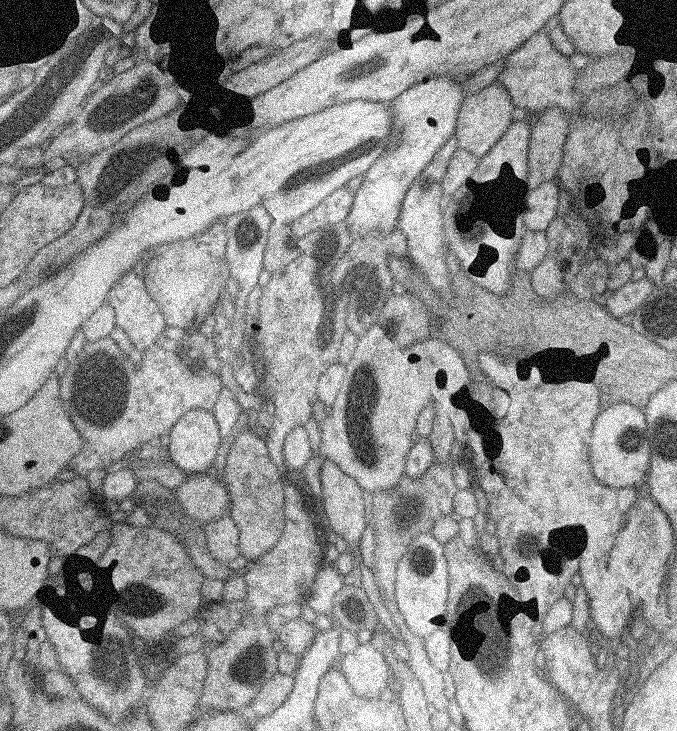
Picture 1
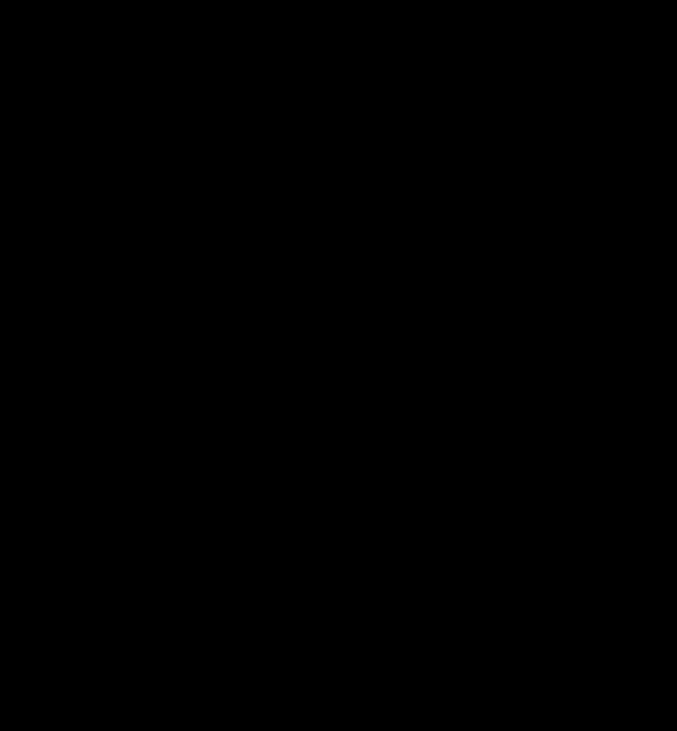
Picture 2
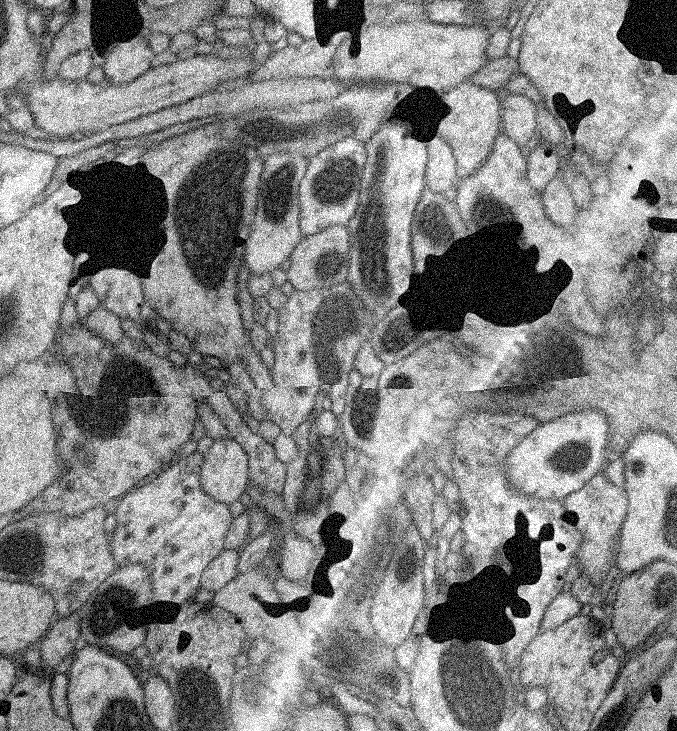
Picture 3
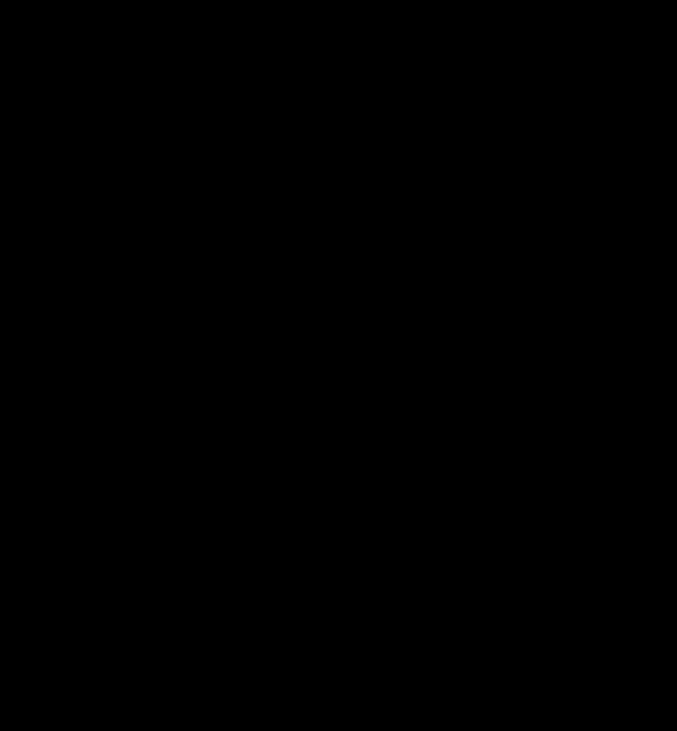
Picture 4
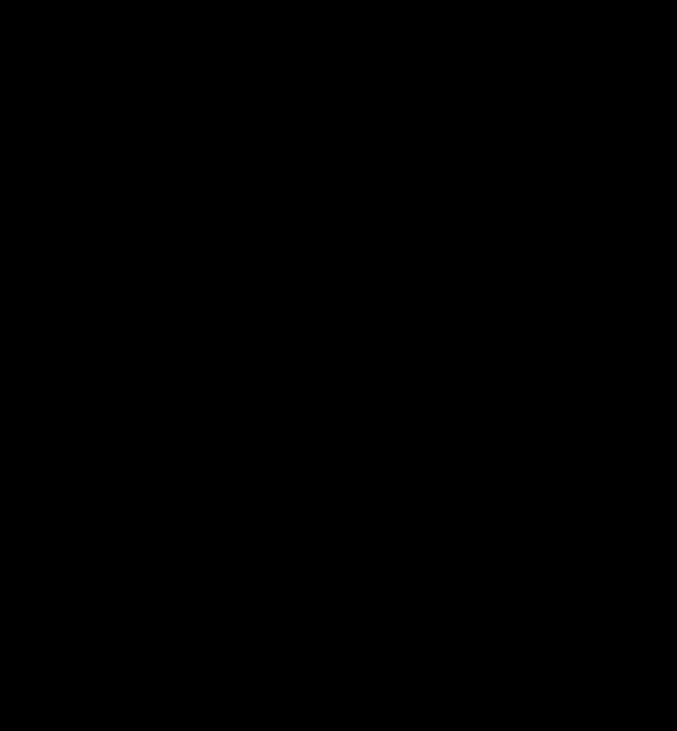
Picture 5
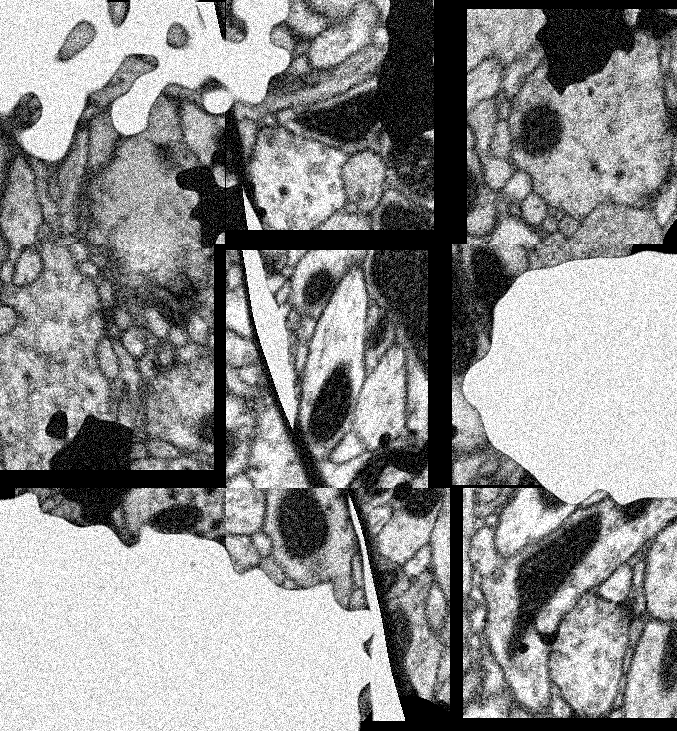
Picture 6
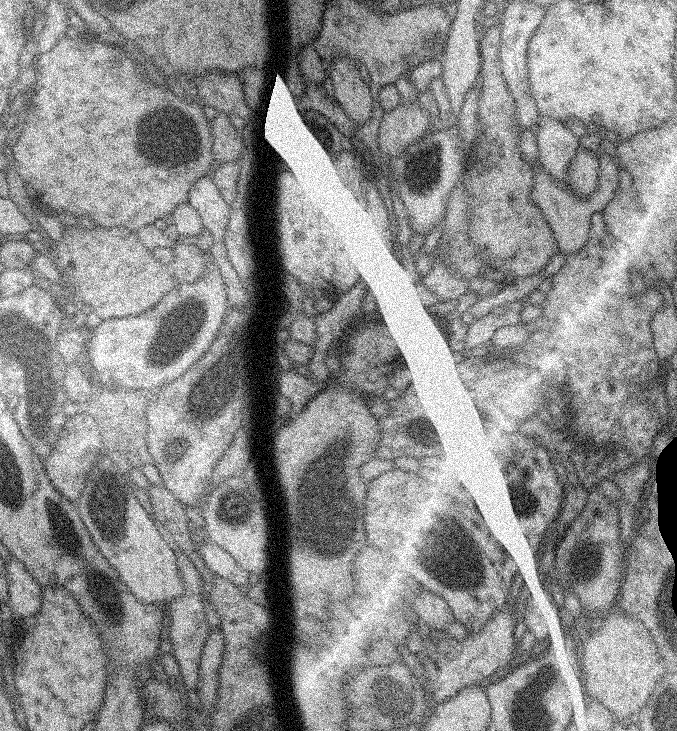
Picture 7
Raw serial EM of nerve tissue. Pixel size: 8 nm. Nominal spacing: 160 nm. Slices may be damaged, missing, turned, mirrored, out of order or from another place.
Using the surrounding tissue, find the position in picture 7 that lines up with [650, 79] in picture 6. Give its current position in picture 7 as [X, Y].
[49, 92]

